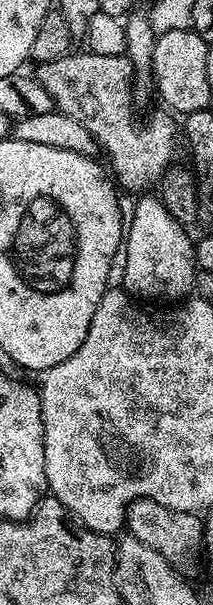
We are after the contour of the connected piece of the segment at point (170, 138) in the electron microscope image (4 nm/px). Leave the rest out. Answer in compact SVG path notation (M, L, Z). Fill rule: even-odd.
M70 52L63 55L59 60L42 62L36 67L35 76L47 92L51 92L51 100L54 107L62 114L71 116L79 120L95 136L98 147L102 151L109 153L109 162L113 165L113 170L117 173L115 182L122 191L130 190L133 196L140 195L148 186L156 187L165 174L165 169L174 161L173 148L177 142L179 144L179 126L175 121L174 115L169 112L165 114L153 114L146 122L137 122L137 114L133 111L133 78L135 71L133 61L125 54L119 56L99 56L82 52Z

